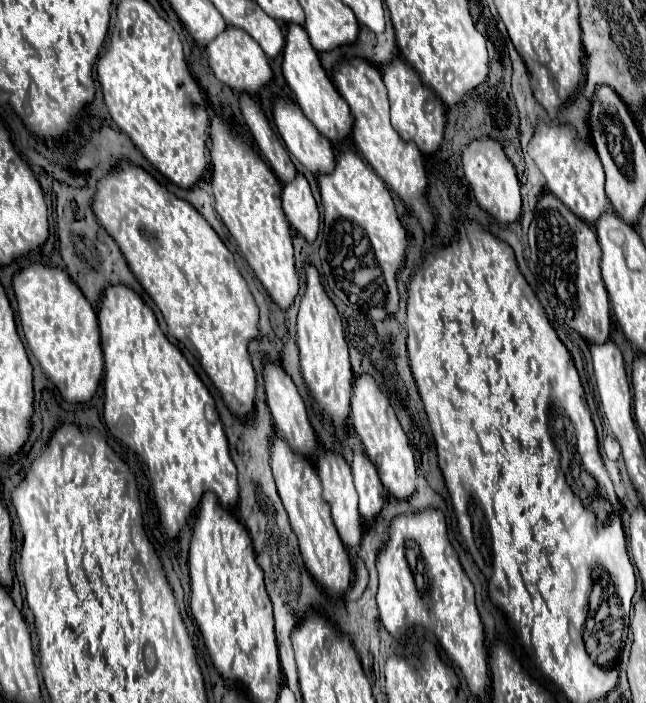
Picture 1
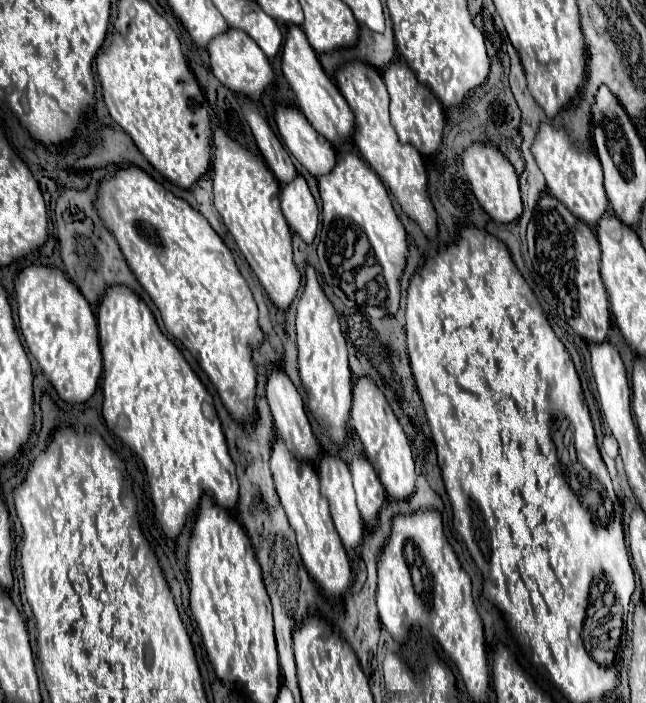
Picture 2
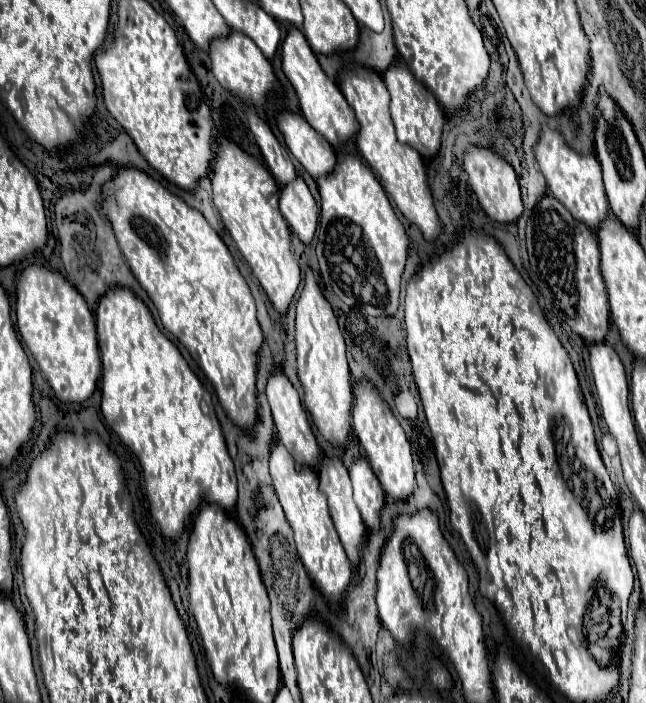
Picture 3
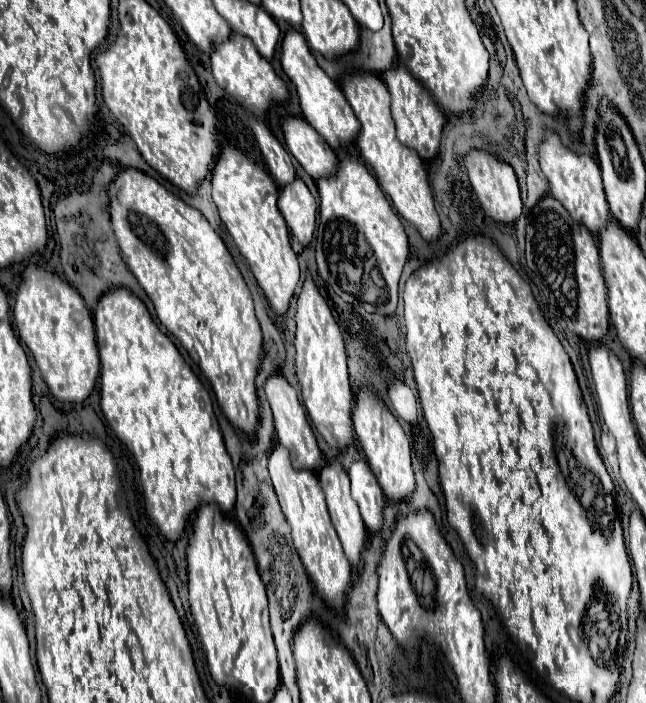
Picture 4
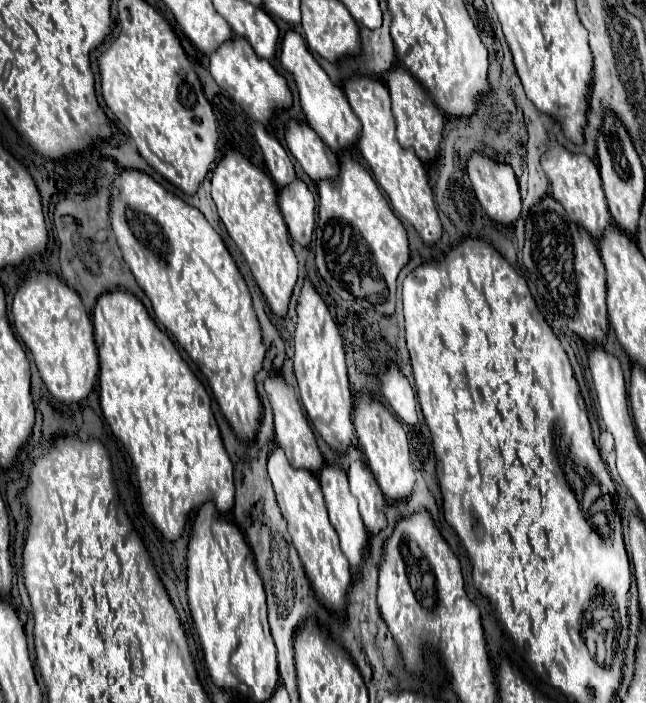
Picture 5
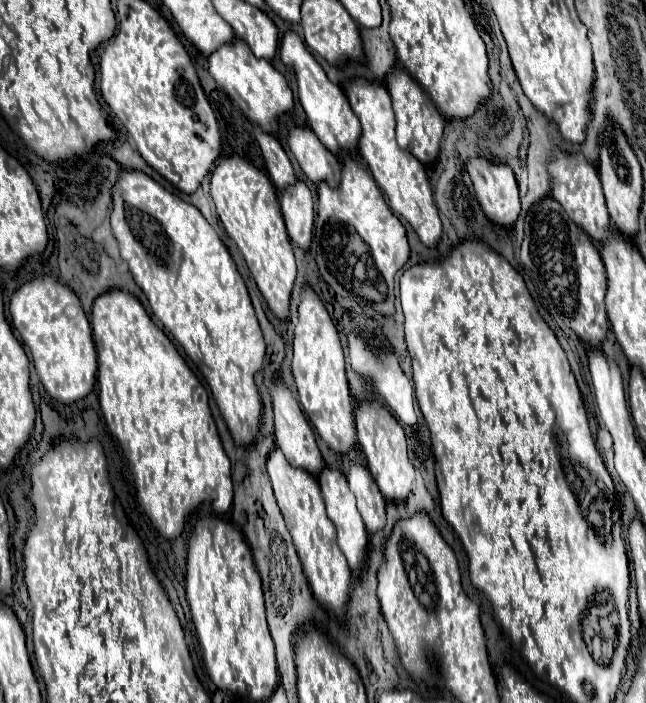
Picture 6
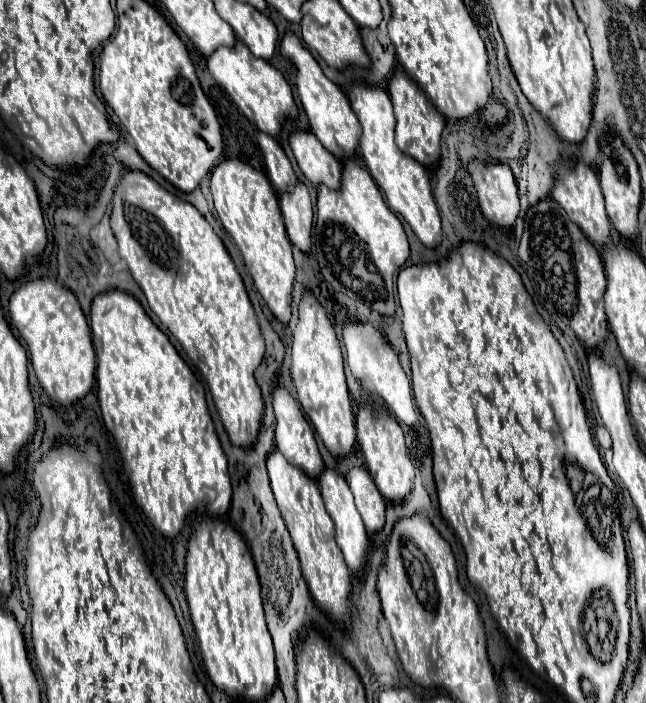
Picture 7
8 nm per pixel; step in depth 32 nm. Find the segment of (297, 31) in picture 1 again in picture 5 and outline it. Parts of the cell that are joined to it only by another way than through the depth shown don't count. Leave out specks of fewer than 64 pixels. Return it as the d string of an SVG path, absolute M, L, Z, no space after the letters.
M288 30L282 40L282 66L284 70L294 78L300 94L300 106L304 110L306 122L314 128L314 132L336 152L340 148L346 148L358 140L360 134L360 120L356 120L356 114L352 112L344 92L328 78L328 74L320 68L320 64L314 60L314 56L308 52L308 46L304 44L304 38Z

